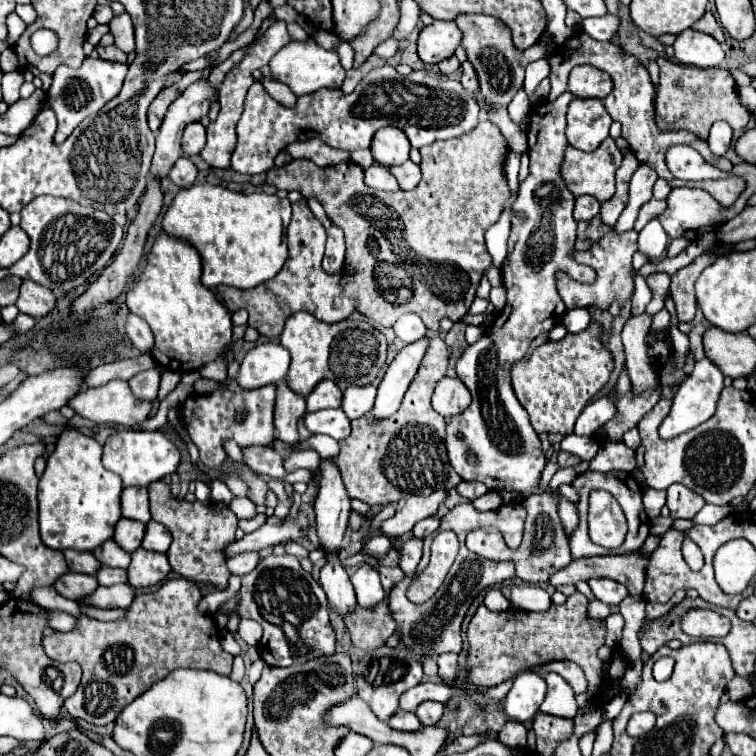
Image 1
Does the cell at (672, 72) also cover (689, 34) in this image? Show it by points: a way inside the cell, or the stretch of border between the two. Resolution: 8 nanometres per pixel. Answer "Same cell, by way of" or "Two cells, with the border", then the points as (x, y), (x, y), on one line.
Two cells, with the border (674, 59), (675, 62), (684, 65), (696, 66), (699, 68), (719, 67)

